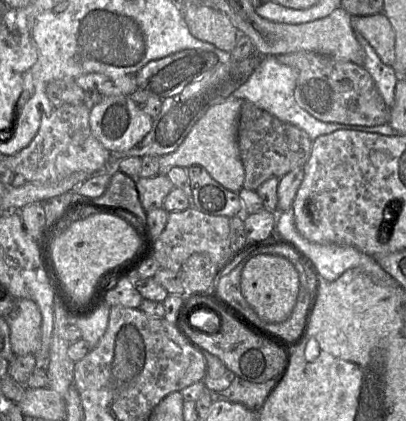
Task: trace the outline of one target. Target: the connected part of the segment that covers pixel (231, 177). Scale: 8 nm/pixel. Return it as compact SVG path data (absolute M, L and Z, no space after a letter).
M228 97L212 105L195 123L181 145L172 153L160 156L160 174L166 175L173 167L202 166L210 176L229 191L239 192L244 183L244 167L240 158L237 130L240 109L244 100Z

